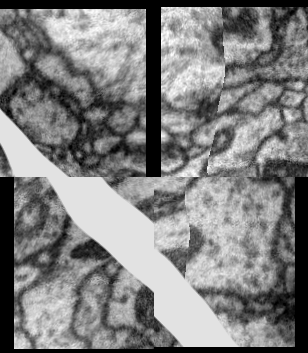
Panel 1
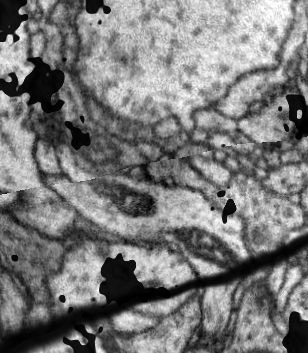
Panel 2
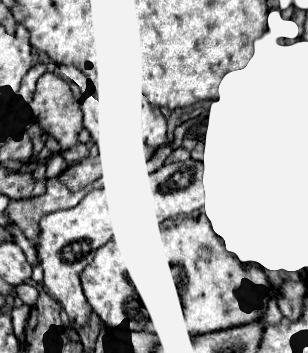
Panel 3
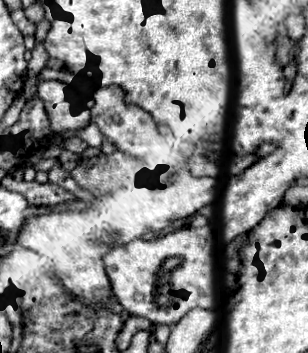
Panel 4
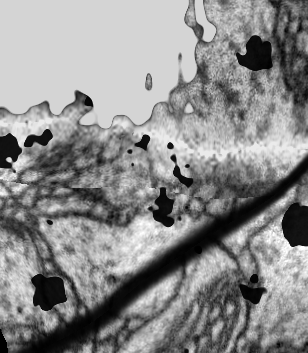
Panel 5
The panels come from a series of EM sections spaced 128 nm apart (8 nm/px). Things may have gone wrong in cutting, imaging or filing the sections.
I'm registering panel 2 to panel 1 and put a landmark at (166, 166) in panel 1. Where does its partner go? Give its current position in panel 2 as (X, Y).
(160, 178)

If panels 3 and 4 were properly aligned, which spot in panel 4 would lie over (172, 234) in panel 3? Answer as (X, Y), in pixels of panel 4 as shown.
(173, 230)

